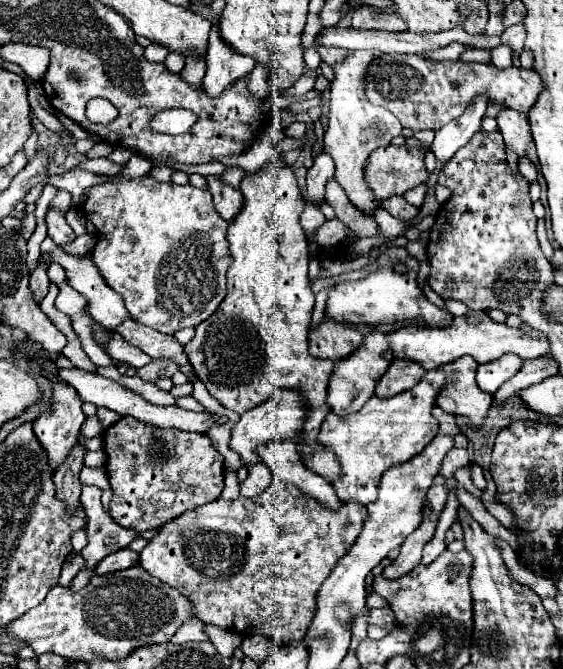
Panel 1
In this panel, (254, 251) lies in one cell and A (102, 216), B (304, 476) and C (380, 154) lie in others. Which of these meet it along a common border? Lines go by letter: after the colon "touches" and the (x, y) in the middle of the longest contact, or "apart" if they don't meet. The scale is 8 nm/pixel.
A: touches (225, 277)
B: touches (312, 469)
C: apart

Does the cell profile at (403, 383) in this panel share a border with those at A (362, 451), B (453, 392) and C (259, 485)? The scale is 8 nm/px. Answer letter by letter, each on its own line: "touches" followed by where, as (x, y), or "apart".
A: touches (401, 391)
B: apart
C: apart

